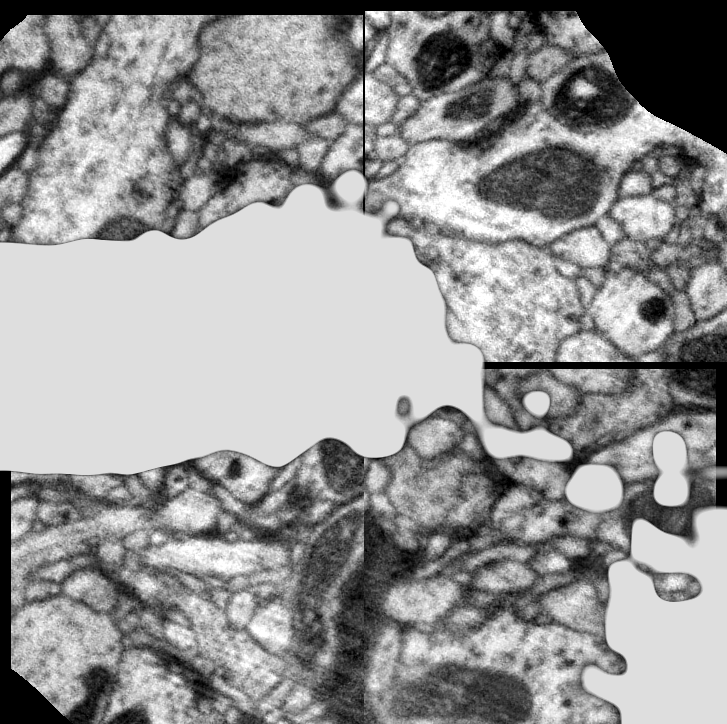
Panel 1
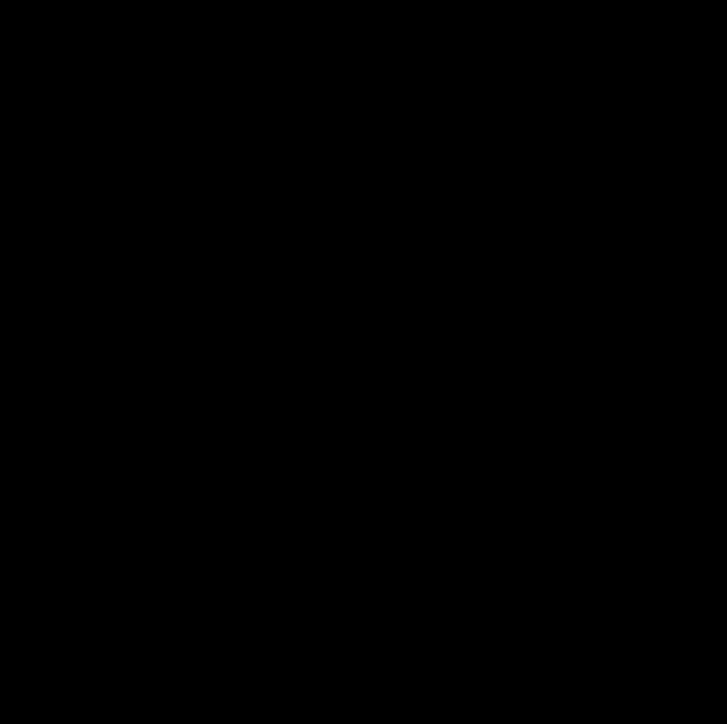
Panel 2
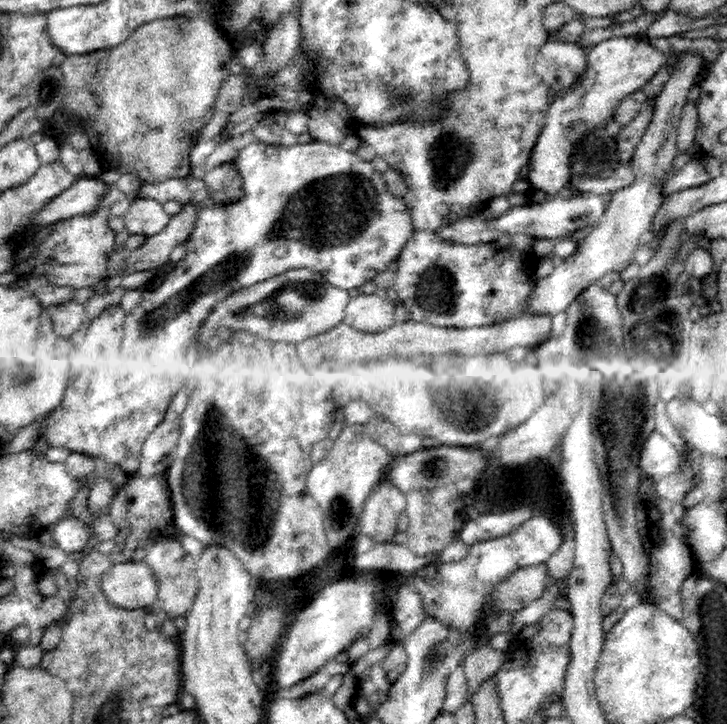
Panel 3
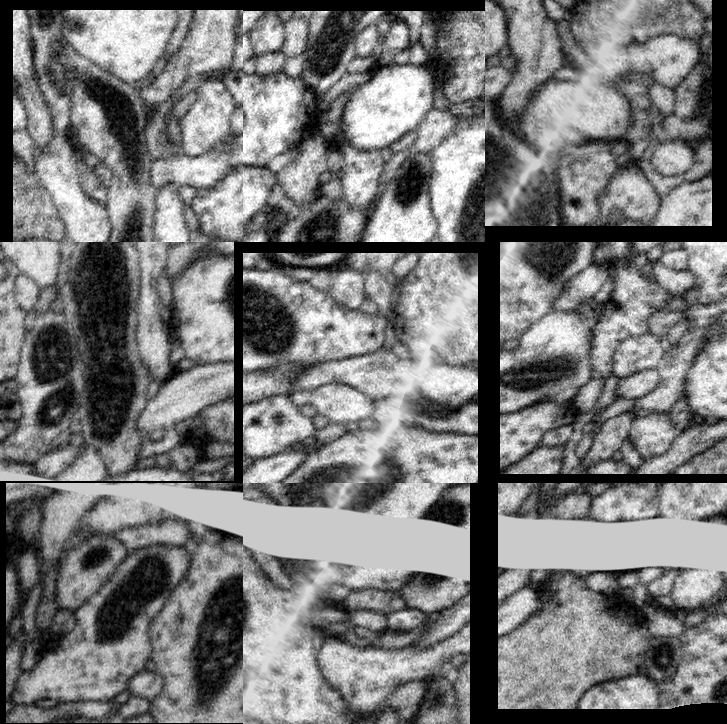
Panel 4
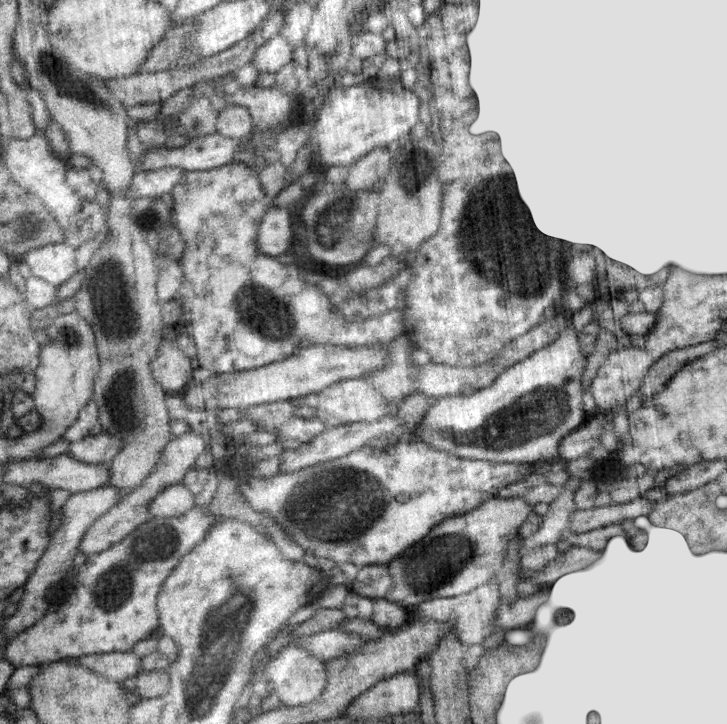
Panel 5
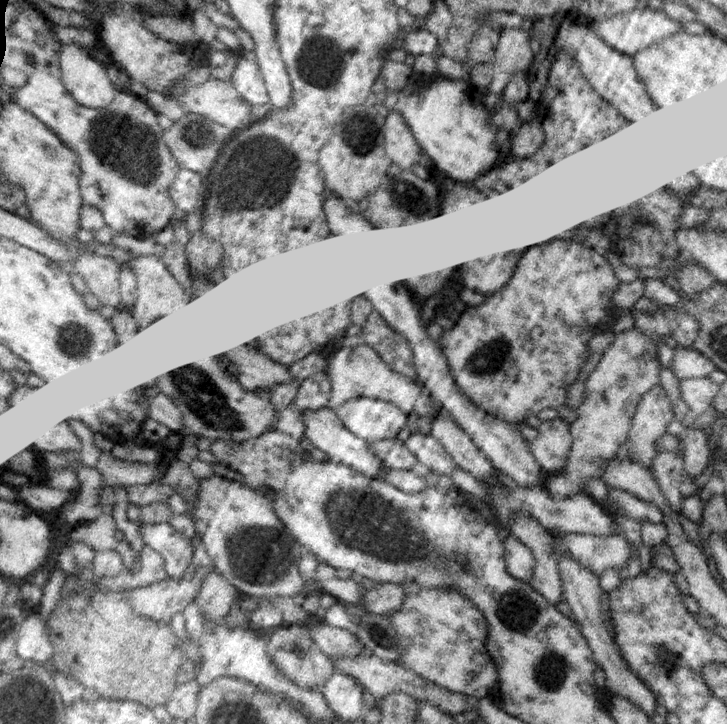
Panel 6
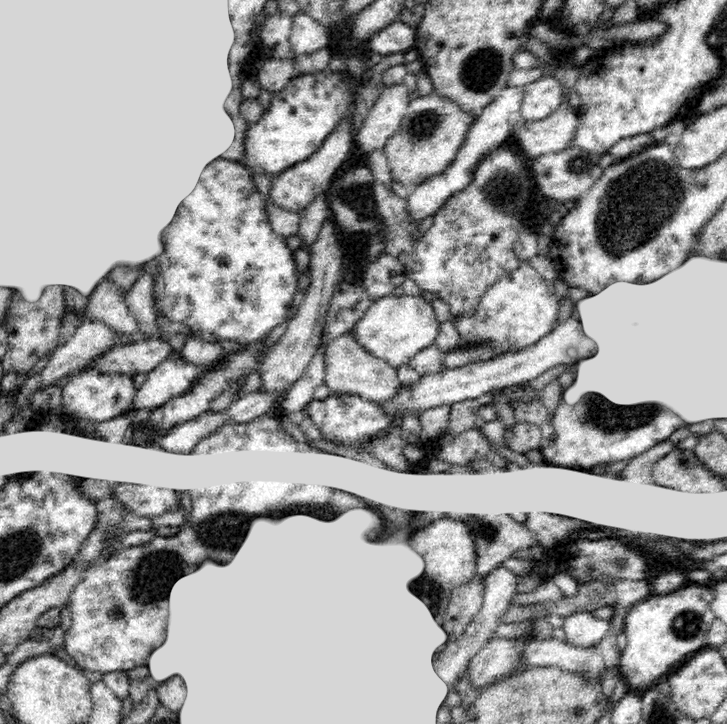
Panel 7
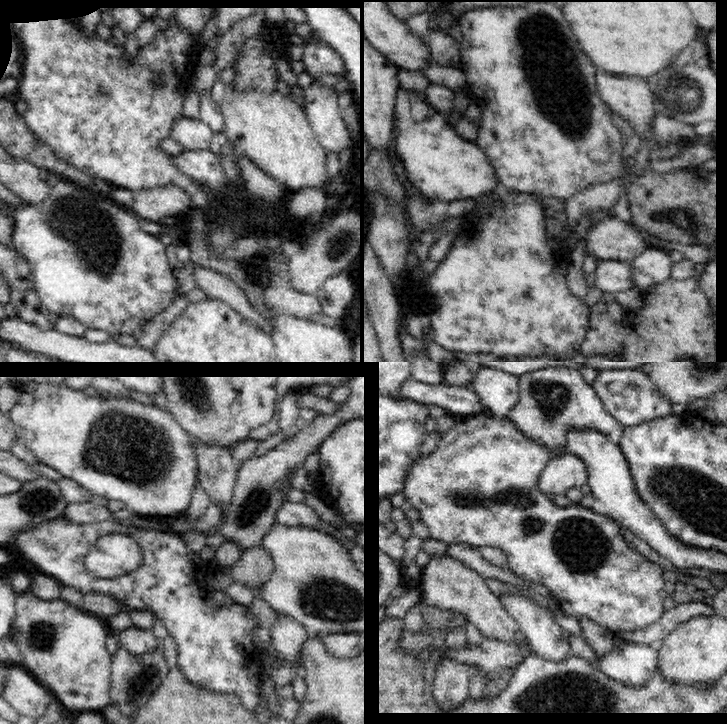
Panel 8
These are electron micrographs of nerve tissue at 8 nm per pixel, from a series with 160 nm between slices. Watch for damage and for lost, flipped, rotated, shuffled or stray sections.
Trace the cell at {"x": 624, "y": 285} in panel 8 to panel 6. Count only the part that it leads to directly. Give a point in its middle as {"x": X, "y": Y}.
{"x": 651, "y": 417}

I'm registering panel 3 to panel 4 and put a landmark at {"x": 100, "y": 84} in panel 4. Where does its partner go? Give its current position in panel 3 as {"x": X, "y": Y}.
{"x": 666, "y": 605}

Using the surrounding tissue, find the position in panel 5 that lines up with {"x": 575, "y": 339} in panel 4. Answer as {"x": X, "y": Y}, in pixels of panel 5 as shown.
{"x": 552, "y": 379}

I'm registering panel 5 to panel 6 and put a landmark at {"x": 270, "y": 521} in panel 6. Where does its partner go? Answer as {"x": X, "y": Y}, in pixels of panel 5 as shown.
{"x": 419, "y": 530}

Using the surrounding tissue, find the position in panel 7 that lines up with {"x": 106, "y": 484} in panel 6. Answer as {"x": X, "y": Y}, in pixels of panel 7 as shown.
{"x": 590, "y": 551}

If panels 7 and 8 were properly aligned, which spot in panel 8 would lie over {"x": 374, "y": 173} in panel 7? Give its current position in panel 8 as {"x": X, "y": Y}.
{"x": 349, "y": 198}

